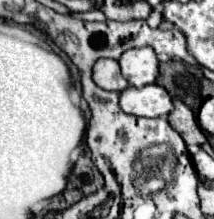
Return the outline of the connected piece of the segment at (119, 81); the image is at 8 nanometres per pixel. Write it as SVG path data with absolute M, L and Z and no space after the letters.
M100 58L92 68L92 78L104 90L122 92L128 86L126 78L120 74L118 62L112 58Z

